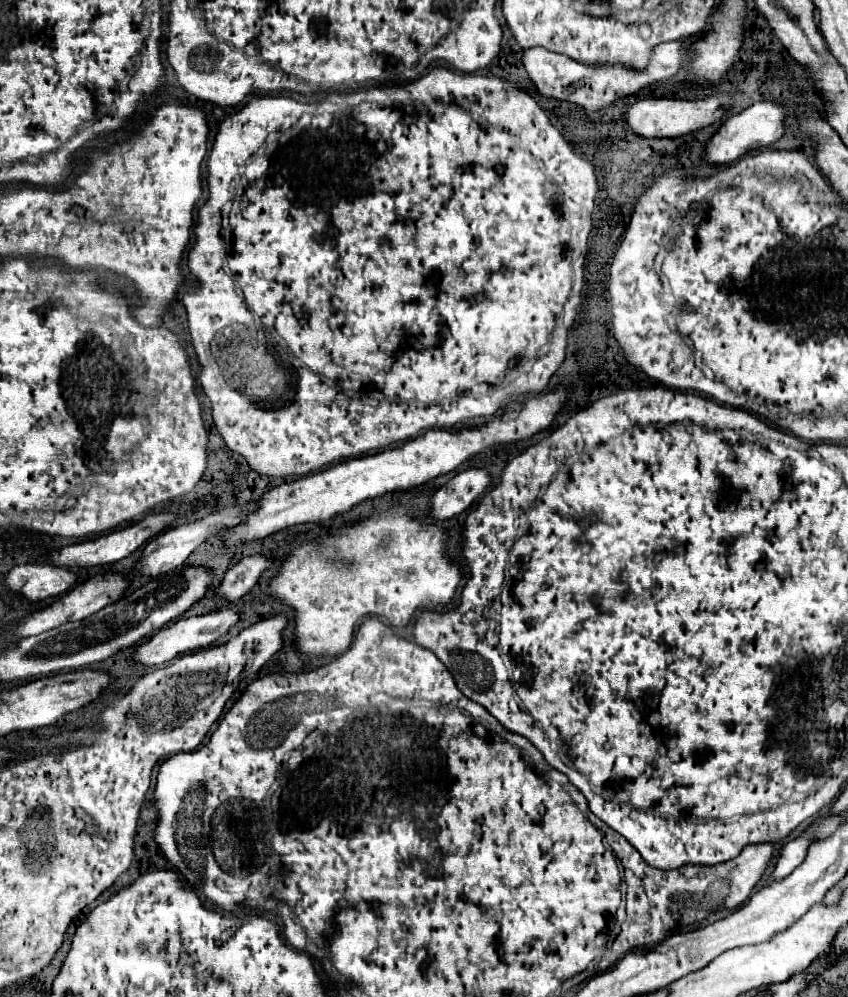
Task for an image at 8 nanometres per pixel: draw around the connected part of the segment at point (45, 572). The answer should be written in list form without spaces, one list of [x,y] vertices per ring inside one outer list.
[[[20,564],[6,574],[4,586],[12,594],[38,602],[68,592],[74,582],[76,576],[66,568],[54,568],[50,564]]]

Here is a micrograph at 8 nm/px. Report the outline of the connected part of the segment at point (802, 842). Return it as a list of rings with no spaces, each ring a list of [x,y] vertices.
[[[804,832],[800,838],[786,842],[778,854],[778,860],[772,872],[772,880],[782,880],[790,872],[794,872],[794,868],[798,868],[802,860],[806,858],[806,850],[812,844],[812,840],[814,840],[812,832]]]

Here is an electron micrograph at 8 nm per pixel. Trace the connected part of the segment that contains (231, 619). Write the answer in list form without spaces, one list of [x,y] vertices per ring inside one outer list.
[[[226,604],[226,606],[222,606],[216,612],[210,612],[210,614],[204,614],[204,616],[194,616],[194,618],[178,620],[178,622],[174,622],[174,624],[158,630],[154,636],[150,636],[150,640],[146,640],[144,644],[140,644],[132,652],[132,662],[144,664],[144,666],[162,666],[164,662],[170,662],[178,654],[186,654],[186,652],[194,652],[194,650],[206,648],[214,640],[218,640],[220,636],[224,636],[228,632],[228,628],[238,622],[238,618],[240,618],[238,616],[238,608],[234,604]]]

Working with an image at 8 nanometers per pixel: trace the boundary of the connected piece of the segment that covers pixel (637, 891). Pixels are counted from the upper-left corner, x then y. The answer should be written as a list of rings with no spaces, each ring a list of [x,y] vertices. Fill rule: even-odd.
[[[622,838],[622,866],[624,866],[624,882],[626,882],[628,916],[622,922],[620,934],[616,936],[614,944],[606,950],[604,958],[598,962],[598,972],[612,966],[630,950],[654,946],[666,940],[666,936],[674,934],[676,930],[698,924],[714,910],[740,906],[750,896],[752,888],[764,874],[772,858],[772,852],[774,852],[774,844],[766,842],[766,844],[748,846],[734,860],[718,866],[684,866],[678,870],[658,870],[648,866],[642,860],[642,856],[638,856],[636,848]]]

